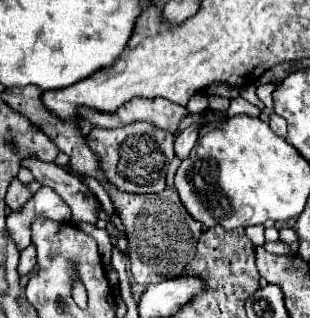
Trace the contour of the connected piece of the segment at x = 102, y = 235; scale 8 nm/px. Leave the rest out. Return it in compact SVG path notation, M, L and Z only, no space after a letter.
M81 222L75 226L79 228L79 230L91 234L91 236L97 240L97 244L99 244L99 254L101 254L105 266L107 266L109 260L111 260L111 238L109 238L109 234L107 234L103 228L95 228L95 226L91 226L91 224L85 222Z

